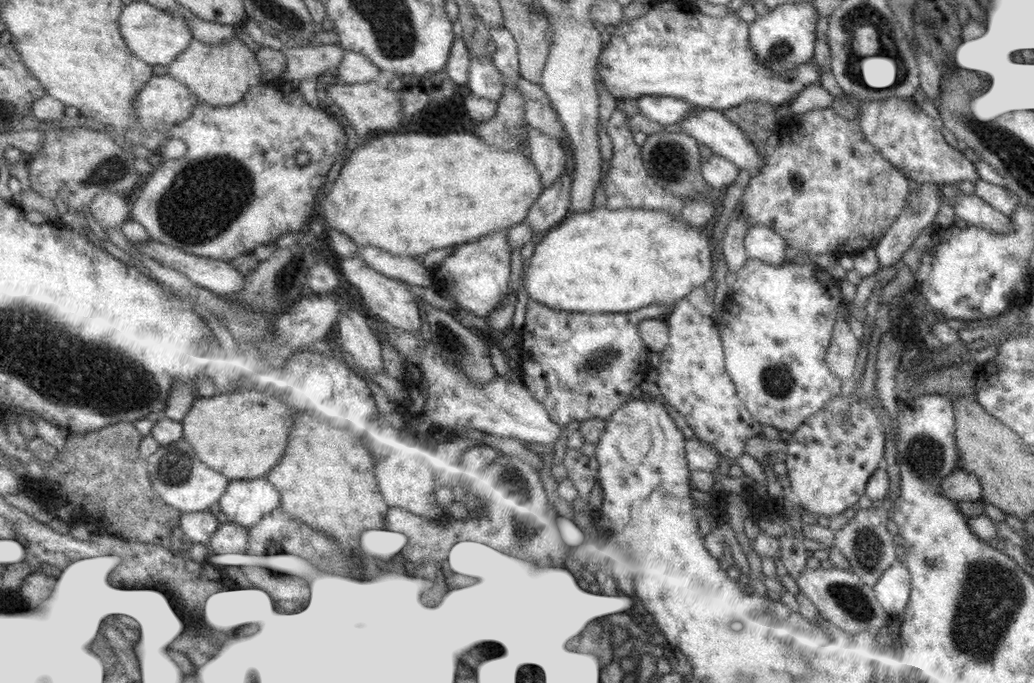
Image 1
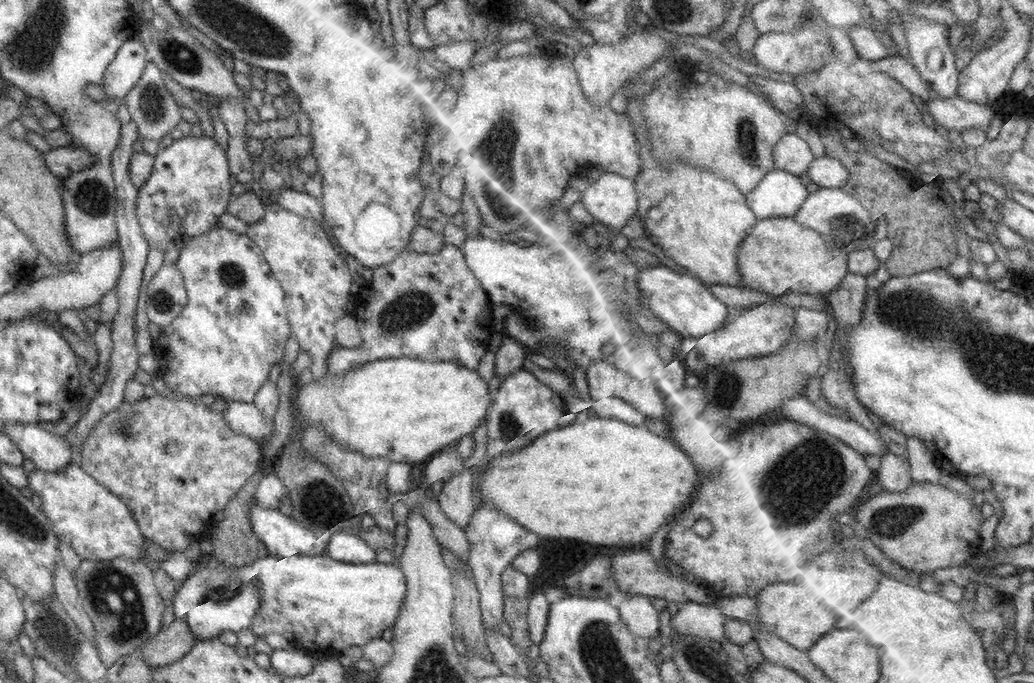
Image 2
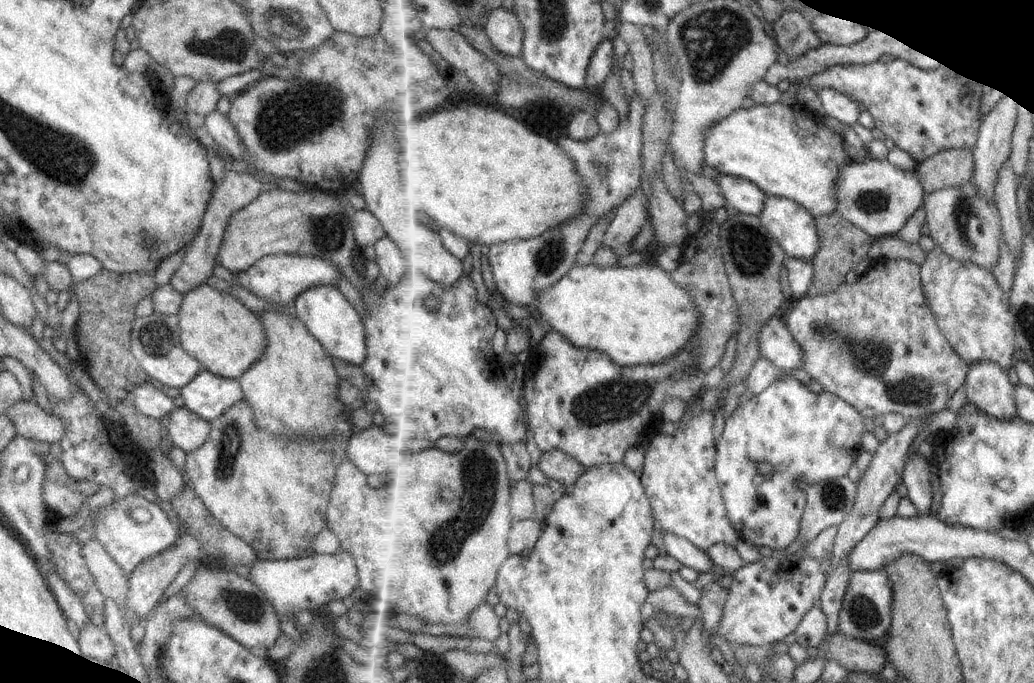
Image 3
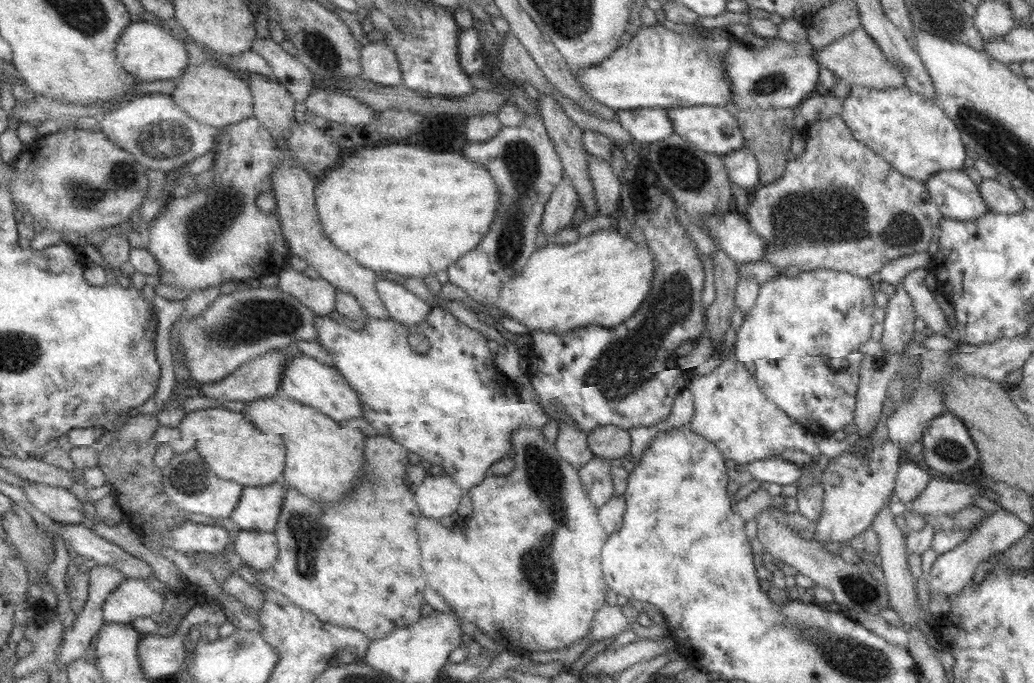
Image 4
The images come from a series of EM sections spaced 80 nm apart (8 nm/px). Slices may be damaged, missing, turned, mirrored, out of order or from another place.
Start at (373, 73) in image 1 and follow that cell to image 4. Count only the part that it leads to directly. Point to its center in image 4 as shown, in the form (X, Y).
(379, 64)

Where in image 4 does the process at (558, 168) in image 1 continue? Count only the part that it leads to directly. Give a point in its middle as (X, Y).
(557, 214)

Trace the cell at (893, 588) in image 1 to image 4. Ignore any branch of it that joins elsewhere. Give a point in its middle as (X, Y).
(996, 533)

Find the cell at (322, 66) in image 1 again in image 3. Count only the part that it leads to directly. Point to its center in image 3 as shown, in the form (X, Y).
(434, 13)

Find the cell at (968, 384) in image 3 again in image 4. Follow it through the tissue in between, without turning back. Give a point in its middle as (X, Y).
(957, 197)

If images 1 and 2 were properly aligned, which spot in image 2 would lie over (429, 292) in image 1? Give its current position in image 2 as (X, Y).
(572, 391)

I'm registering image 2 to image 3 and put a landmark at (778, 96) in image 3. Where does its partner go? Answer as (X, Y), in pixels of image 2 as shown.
(359, 653)

